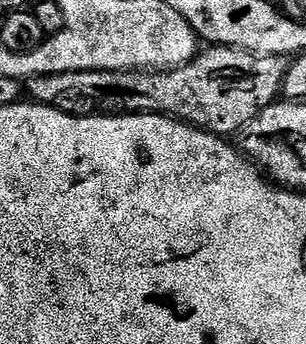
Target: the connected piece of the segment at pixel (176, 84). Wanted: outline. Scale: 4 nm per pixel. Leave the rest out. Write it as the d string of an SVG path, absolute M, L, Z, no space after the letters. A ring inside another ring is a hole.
M219 45L205 46L184 67L172 71L79 71L78 73L58 73L46 77L27 80L26 95L33 103L43 103L46 107L58 107L62 111L77 115L98 115L112 113L119 108L129 115L168 115L182 123L208 131L212 135L232 137L243 132L244 127L262 109L277 102L288 72L289 60L283 55L253 55L237 47Z

